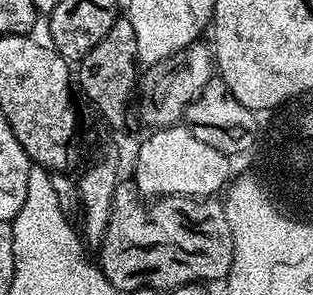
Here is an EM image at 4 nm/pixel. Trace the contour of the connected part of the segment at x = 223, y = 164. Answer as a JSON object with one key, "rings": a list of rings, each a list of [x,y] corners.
{"rings":[[[174,125],[154,130],[145,144],[138,146],[135,168],[135,186],[142,196],[164,197],[166,195],[191,195],[213,197],[216,191],[230,182],[230,160],[219,149],[211,149],[189,132],[188,126]]]}

